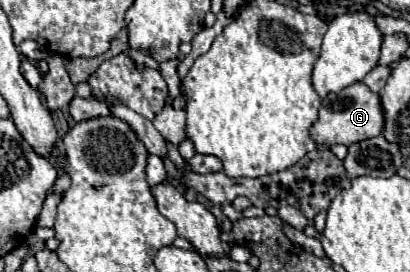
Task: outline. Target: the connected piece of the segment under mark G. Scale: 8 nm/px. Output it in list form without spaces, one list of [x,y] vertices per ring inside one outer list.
[[[354,83],[340,93],[332,93],[322,99],[318,121],[312,125],[312,139],[320,145],[344,143],[352,145],[370,137],[378,137],[384,131],[384,109],[380,95],[374,93],[366,83]]]

